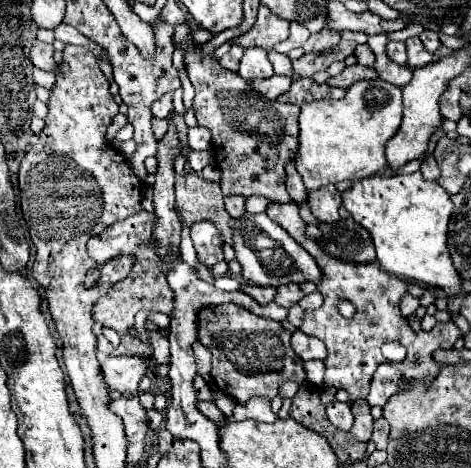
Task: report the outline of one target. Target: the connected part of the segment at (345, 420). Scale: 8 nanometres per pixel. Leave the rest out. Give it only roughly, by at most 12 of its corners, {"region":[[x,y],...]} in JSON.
{"region":[[332,401],[326,417],[336,429],[350,431],[354,423],[350,405]]}

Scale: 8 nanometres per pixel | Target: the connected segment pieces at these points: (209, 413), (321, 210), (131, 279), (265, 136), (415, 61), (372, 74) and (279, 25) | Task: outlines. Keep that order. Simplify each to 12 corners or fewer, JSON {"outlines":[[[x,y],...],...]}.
{"outlines":[[[200,403],[198,409],[218,427],[226,425],[226,415],[216,403]],[[334,185],[308,193],[322,223],[338,221],[342,197]],[[156,215],[128,217],[134,267],[94,321],[130,333],[138,311],[172,313],[174,295],[152,249]],[[186,49],[198,125],[220,189],[290,203],[300,107],[244,91],[238,73]],[[410,37],[406,43],[410,69],[424,67],[434,61],[424,49],[418,37]],[[346,67],[328,85],[348,89],[356,81],[376,79],[376,69]],[[260,5],[252,29],[230,43],[272,49],[290,22]]]}

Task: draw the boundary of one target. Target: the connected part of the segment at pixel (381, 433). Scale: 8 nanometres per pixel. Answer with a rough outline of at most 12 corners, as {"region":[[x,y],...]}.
{"region":[[384,417],[374,421],[372,441],[386,449],[390,425]]}

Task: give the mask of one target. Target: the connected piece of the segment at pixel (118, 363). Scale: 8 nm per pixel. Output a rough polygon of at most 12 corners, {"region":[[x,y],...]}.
{"region":[[108,357],[100,369],[110,391],[136,395],[146,361]]}

